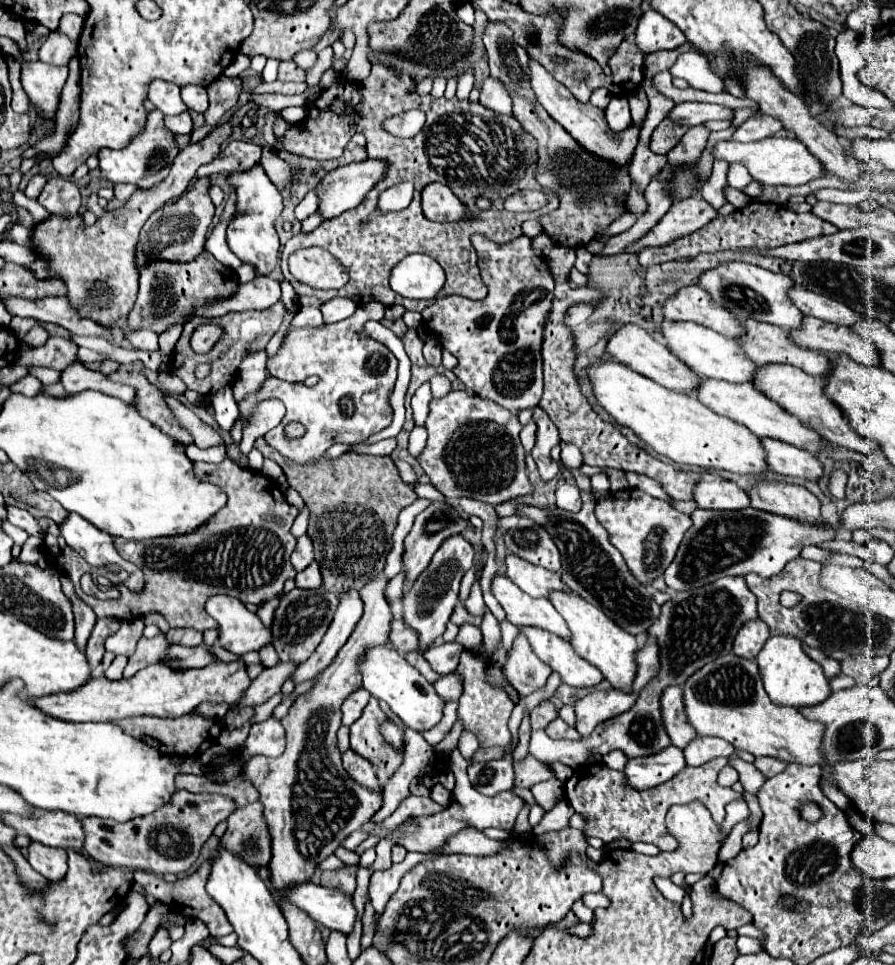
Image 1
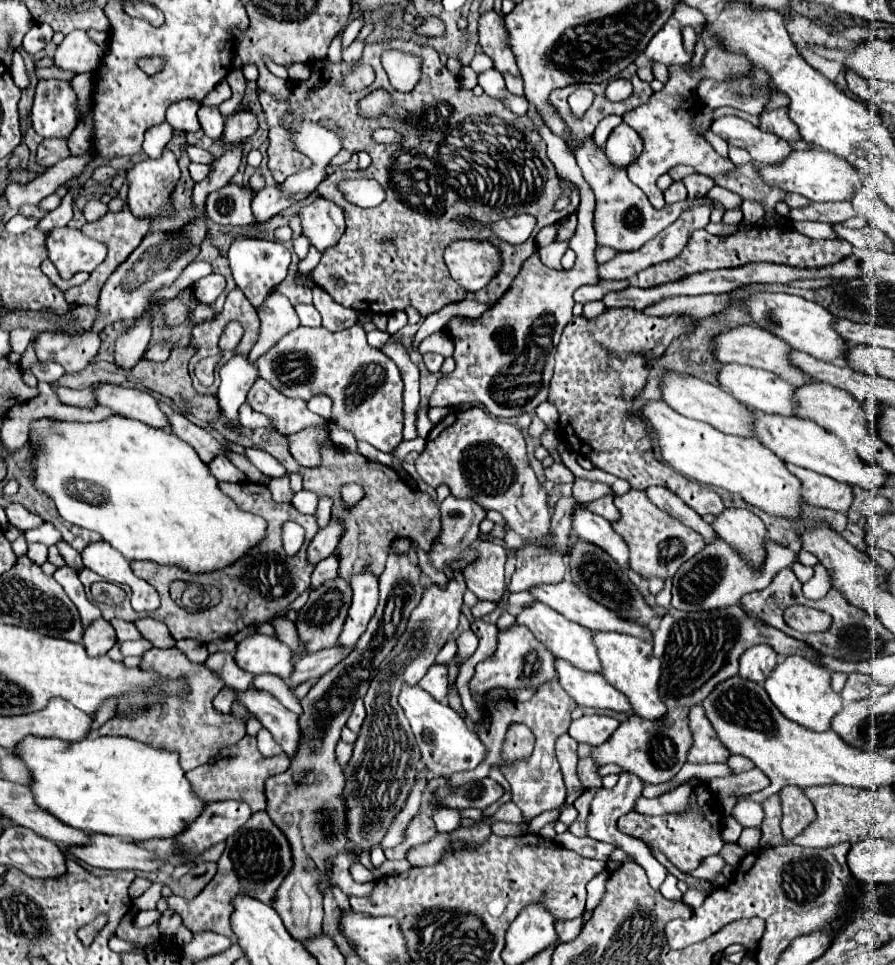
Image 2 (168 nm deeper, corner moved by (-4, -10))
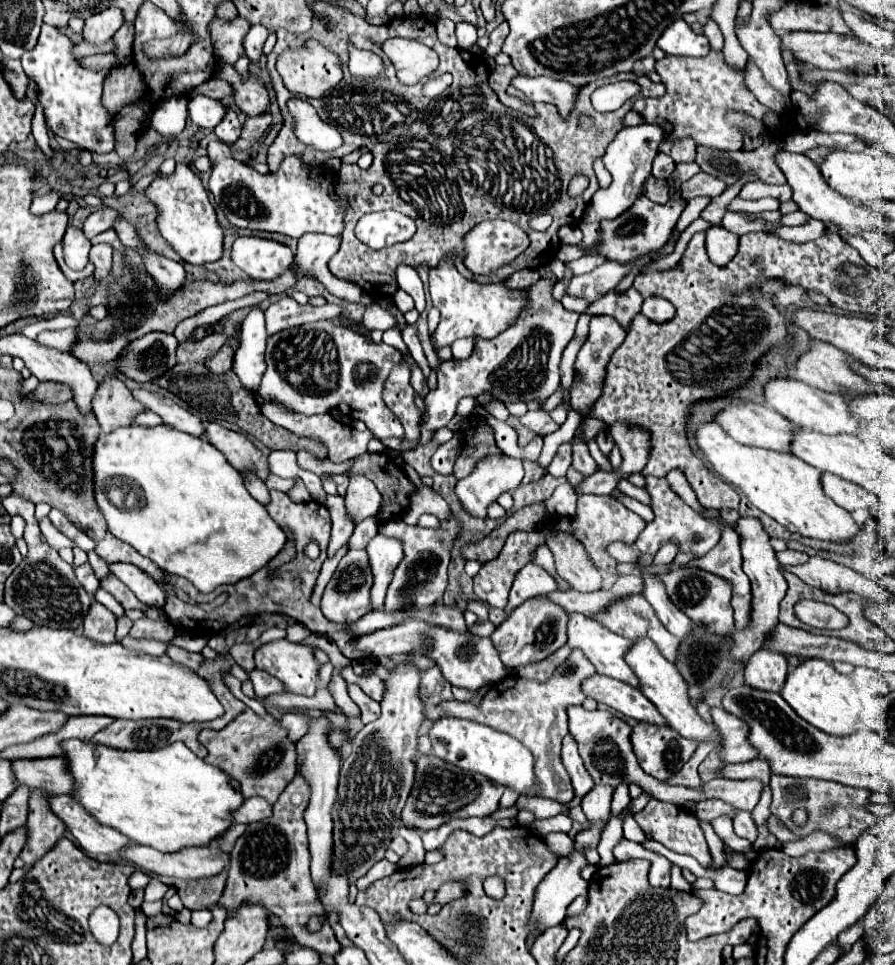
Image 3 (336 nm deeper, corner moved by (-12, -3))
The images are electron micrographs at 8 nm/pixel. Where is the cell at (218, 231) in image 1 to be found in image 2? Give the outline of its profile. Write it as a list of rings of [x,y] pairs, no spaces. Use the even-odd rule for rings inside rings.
[[[273,186],[273,188],[263,188],[259,192],[253,194],[253,200],[251,200],[251,210],[253,210],[253,216],[257,222],[265,222],[269,220],[271,216],[279,214],[281,210],[285,210],[287,206],[291,206],[293,202],[299,202],[303,200],[301,196],[299,198],[293,198],[293,200],[287,200],[279,194],[279,186]]]

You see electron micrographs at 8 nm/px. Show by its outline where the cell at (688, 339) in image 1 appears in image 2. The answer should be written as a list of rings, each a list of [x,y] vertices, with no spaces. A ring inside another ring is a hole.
[[[725,362],[725,364],[719,364],[717,368],[717,382],[741,404],[747,404],[751,408],[771,412],[771,414],[795,414],[793,412],[793,386],[781,376],[775,376],[773,372],[735,364],[735,362]]]

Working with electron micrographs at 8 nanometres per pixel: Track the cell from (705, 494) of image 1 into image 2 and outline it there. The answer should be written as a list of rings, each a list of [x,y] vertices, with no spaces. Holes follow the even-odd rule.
[[[725,508],[719,516],[715,516],[711,526],[753,566],[757,566],[763,560],[765,524],[753,512],[745,508]]]

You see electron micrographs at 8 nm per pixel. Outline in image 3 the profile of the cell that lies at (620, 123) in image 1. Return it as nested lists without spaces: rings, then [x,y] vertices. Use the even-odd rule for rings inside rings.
[[[639,125],[639,127],[625,127],[617,137],[609,143],[607,153],[603,155],[603,167],[611,173],[611,185],[605,189],[597,189],[591,197],[591,209],[603,215],[603,219],[615,219],[625,213],[633,203],[645,193],[645,181],[651,175],[651,163],[659,153],[659,143],[665,139],[663,129],[659,125]]]

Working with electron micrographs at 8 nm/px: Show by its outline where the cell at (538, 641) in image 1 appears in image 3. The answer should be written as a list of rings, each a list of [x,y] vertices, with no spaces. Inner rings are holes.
[[[595,675],[583,683],[583,691],[587,697],[593,697],[599,703],[609,705],[615,711],[621,711],[625,717],[633,717],[635,721],[651,723],[651,725],[667,725],[657,707],[643,695],[639,689],[631,689],[621,681]]]

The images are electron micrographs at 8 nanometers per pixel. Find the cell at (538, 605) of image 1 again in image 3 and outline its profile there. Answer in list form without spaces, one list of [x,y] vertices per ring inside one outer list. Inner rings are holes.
[[[571,613],[571,615],[569,615],[567,635],[569,635],[567,645],[569,645],[571,649],[575,649],[575,647],[581,649],[581,651],[585,653],[585,657],[595,665],[597,673],[607,675],[607,677],[613,677],[613,679],[617,679],[617,681],[623,681],[623,683],[627,683],[627,685],[639,689],[639,679],[635,677],[635,673],[631,671],[631,667],[629,667],[627,661],[625,661],[625,655],[627,655],[627,651],[631,649],[631,641],[627,641],[627,639],[623,639],[623,637],[611,633],[607,627],[603,627],[603,625],[597,623],[595,619],[587,619],[587,617],[579,615],[579,613]]]

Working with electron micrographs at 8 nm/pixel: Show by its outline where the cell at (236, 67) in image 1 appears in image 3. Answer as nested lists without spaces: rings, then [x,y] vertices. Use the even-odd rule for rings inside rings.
[[[209,77],[207,81],[203,81],[201,85],[197,85],[187,97],[197,97],[197,95],[207,95],[213,99],[223,99],[231,93],[231,87],[227,87],[227,81],[219,81],[217,77]]]

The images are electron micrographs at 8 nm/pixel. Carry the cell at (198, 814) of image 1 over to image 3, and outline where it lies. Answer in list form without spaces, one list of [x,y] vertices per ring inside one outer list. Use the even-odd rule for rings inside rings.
[[[251,797],[245,799],[243,807],[235,811],[235,823],[255,823],[271,817],[273,805],[267,803],[263,797]]]

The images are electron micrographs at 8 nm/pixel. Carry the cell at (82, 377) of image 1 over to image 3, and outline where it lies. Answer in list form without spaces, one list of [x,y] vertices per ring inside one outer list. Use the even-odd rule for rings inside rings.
[[[135,389],[133,397],[137,397],[137,401],[145,403],[147,409],[151,409],[153,413],[157,413],[169,427],[189,433],[193,437],[203,437],[205,435],[205,427],[203,427],[203,419],[193,415],[191,411],[179,407],[177,403],[173,403],[171,399],[163,397],[161,393],[155,391],[147,391],[147,389]]]

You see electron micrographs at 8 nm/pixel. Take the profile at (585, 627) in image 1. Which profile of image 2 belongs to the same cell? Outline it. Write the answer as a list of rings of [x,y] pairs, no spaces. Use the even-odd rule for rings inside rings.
[[[595,630],[593,644],[597,648],[597,656],[601,662],[601,674],[607,678],[609,684],[613,684],[619,692],[623,692],[627,696],[633,714],[647,718],[647,720],[655,720],[655,718],[663,716],[665,708],[657,694],[657,682],[661,676],[661,660],[653,656],[651,642],[629,636],[629,634]]]

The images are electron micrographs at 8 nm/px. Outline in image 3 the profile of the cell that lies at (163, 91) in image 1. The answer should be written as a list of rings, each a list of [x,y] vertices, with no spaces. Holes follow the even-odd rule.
[[[193,97],[189,99],[189,117],[201,129],[215,129],[219,121],[223,121],[227,107],[221,101],[209,97]]]

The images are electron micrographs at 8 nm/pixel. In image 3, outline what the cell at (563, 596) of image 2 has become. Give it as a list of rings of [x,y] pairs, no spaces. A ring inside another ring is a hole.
[[[643,595],[627,597],[623,605],[613,605],[609,611],[597,613],[597,621],[629,641],[639,641],[647,637],[657,645],[667,661],[677,661],[681,641],[675,635],[667,633],[667,629],[655,615],[655,609],[647,605],[647,599]]]

